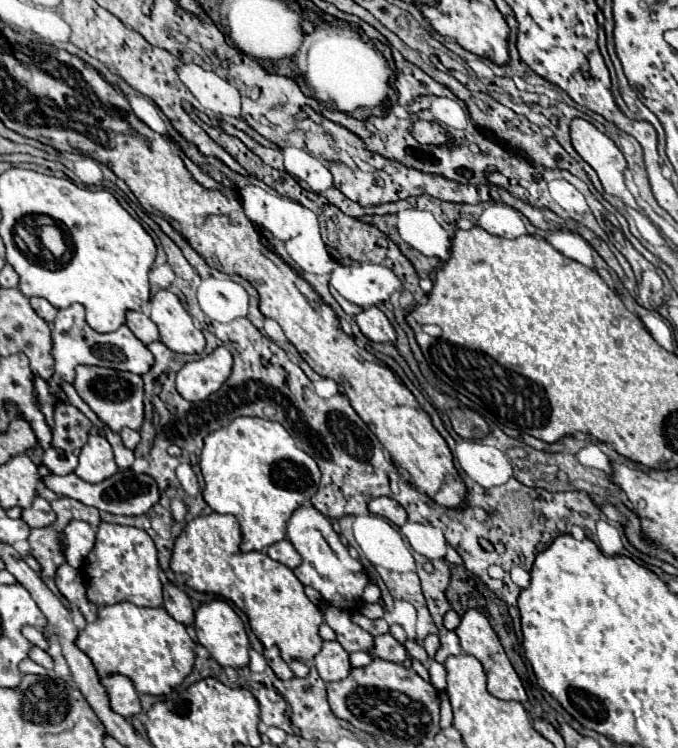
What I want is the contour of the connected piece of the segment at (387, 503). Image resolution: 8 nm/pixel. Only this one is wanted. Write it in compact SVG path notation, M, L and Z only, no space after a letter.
M380 496L380 498L372 498L368 502L368 510L376 516L382 516L386 520L390 520L392 524L396 526L404 526L408 516L406 516L406 510L394 500L394 498L388 498L388 496Z

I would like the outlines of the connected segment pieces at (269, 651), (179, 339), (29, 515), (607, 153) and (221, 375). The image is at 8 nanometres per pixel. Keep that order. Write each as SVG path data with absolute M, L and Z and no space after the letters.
M276 646L266 648L266 650L264 650L264 656L266 656L270 668L274 670L274 674L276 674L280 680L290 680L290 678L294 676L294 672L292 672L290 666L282 660L282 656L280 656L280 652L278 652Z
M158 290L150 298L150 318L160 330L160 340L174 352L200 354L204 336L172 290Z
M36 498L32 502L30 508L22 510L22 520L30 526L30 528L42 528L42 526L48 526L56 520L56 514L54 510L50 508L50 504L44 500L44 498Z
M582 118L572 120L570 138L574 150L596 170L604 186L604 192L620 198L626 206L640 210L638 202L634 200L634 196L624 184L622 172L626 168L626 160L624 154L618 150L618 146L594 124Z
M218 346L206 358L188 362L176 374L176 390L190 402L206 400L230 376L232 354L226 346Z

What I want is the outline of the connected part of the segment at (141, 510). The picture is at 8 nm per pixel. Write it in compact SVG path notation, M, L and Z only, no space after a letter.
M40 464L40 478L42 482L54 490L60 496L66 498L74 498L86 506L98 508L102 512L110 512L110 514L120 514L120 516L142 516L146 514L154 504L158 504L162 492L158 488L158 482L148 476L148 474L134 474L132 470L118 470L114 476L98 482L98 484L86 484L82 478L78 478L76 474L66 474L66 476L56 476L50 474L44 464Z

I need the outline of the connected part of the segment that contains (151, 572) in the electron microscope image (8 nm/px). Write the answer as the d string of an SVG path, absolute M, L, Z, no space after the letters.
M100 522L96 544L80 566L80 576L86 580L86 598L94 606L106 606L124 600L136 606L162 606L162 582L158 578L156 546L140 528Z

